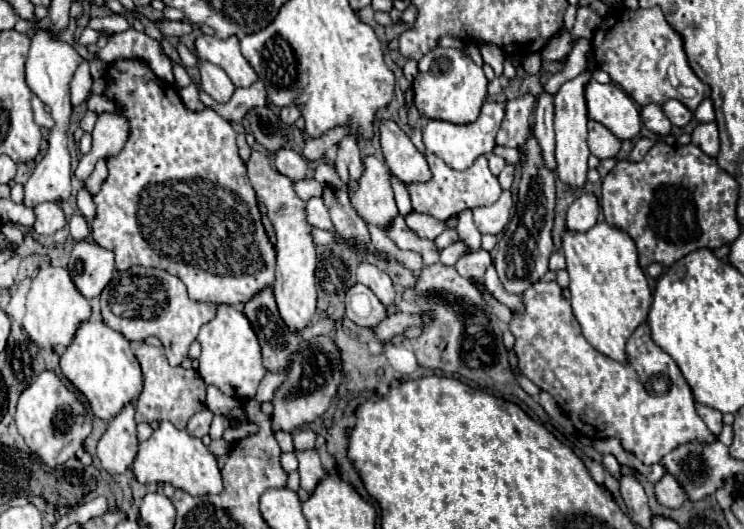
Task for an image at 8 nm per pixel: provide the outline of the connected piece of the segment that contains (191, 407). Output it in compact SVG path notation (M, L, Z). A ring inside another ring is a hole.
M140 344L136 348L136 358L142 366L144 374L144 390L136 402L136 422L154 422L154 420L168 420L176 428L186 428L192 414L206 408L206 384L198 376L196 370L184 370L182 366L172 368L160 348Z

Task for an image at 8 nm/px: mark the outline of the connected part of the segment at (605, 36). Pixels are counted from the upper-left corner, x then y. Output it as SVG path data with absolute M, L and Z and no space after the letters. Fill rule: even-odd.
M660 6L654 8L638 8L638 10L622 10L620 14L612 14L602 20L602 24L596 28L592 36L592 54L600 70L610 74L612 82L618 84L636 104L658 104L676 98L688 110L696 110L702 100L710 96L710 86L704 84L690 68L686 52L684 52L684 40L682 36L666 22L664 12ZM674 64L678 72L678 80L682 86L692 86L698 94L694 98L684 98L676 88L670 86L666 78L668 66Z

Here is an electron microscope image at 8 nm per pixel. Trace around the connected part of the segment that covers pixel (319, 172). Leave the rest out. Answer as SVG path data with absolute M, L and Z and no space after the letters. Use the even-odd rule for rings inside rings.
M318 162L316 168L314 168L314 180L318 180L320 184L326 184L326 186L340 186L346 190L346 186L340 182L336 170L332 166L328 166L326 162Z

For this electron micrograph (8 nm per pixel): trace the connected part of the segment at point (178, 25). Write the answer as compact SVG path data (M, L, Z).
M160 20L160 22L154 22L160 30L162 30L162 34L166 34L166 36L174 36L174 38L180 38L180 36L184 36L184 34L188 34L192 28L190 28L190 24L186 24L186 22L170 22L170 20Z

